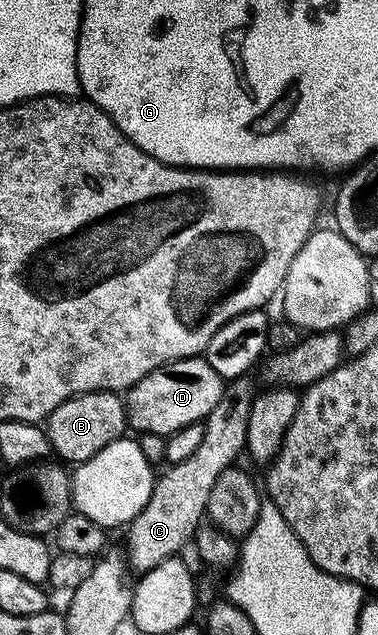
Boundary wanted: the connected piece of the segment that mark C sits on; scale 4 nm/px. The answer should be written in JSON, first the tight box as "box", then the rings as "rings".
{"box":[125,374,257,573],"rings":[[[239,374],[226,381],[217,406],[213,406],[213,410],[206,420],[202,421],[203,433],[197,450],[193,450],[193,454],[189,454],[189,458],[185,458],[185,462],[177,462],[164,467],[164,472],[160,471],[156,475],[153,494],[149,494],[149,502],[145,502],[145,510],[141,510],[141,514],[137,514],[137,518],[133,518],[131,523],[126,525],[127,548],[125,547],[125,552],[129,557],[130,567],[134,571],[136,568],[136,573],[148,572],[161,566],[161,562],[178,557],[182,553],[179,551],[186,544],[188,547],[194,541],[195,530],[204,519],[209,494],[213,494],[213,485],[216,484],[217,478],[221,478],[223,471],[238,461],[235,459],[239,455],[244,455],[247,447],[247,431],[249,430],[249,410],[257,395],[256,381],[254,379],[251,381],[249,377],[250,375],[247,374]]]}

